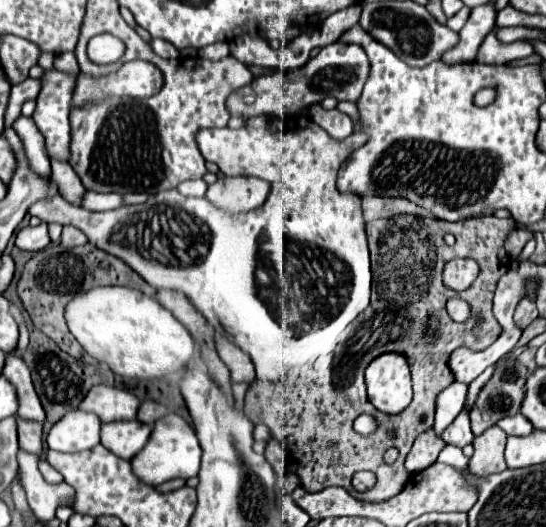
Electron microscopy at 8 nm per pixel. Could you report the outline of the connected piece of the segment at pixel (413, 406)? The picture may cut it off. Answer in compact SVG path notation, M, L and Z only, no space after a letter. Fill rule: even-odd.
M396 215L390 219L376 219L366 223L366 235L370 245L370 257L372 257L372 301L364 315L360 313L348 327L344 343L338 343L330 355L320 357L320 361L314 365L314 385L308 385L304 393L300 395L288 395L282 387L284 395L284 429L286 429L286 451L288 451L288 463L292 465L292 471L298 475L302 487L306 491L320 491L332 485L344 487L352 497L362 501L386 501L394 497L404 489L410 473L404 467L404 459L414 443L414 439L434 425L436 410L436 395L448 387L454 377L448 369L448 355L458 347L470 347L474 351L486 349L498 335L500 325L492 315L492 297L498 279L506 273L506 267L510 267L510 257L504 257L504 241L508 233L514 229L514 219L498 219L498 217L470 217L466 221L448 223L442 219L424 219L416 215ZM444 233L452 233L456 237L456 245L448 247L444 243ZM454 257L472 257L480 263L480 275L478 281L472 283L470 289L462 293L454 293L442 285L442 267L454 259ZM450 297L464 297L472 305L472 317L466 323L454 323L446 313L446 301ZM382 353L400 353L408 359L412 369L412 387L414 387L414 399L398 415L386 415L380 413L366 397L366 385L364 385L364 369L368 367L368 361ZM362 413L368 413L376 419L378 429L372 435L358 435L352 427L354 419ZM390 431L396 433L396 437L390 437ZM396 447L398 449L398 461L392 465L384 463L384 451ZM356 471L374 471L378 481L372 487L372 491L356 491L350 483L352 475Z

